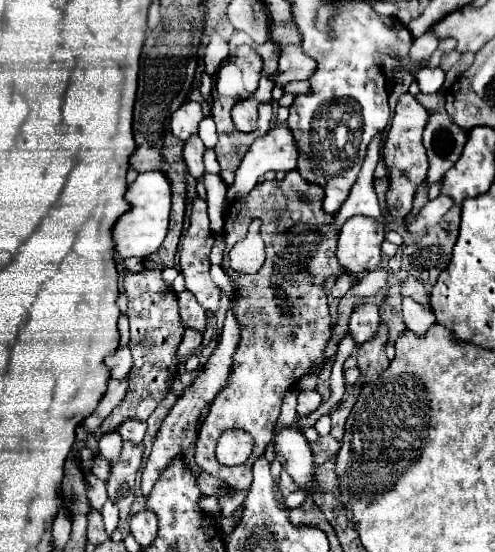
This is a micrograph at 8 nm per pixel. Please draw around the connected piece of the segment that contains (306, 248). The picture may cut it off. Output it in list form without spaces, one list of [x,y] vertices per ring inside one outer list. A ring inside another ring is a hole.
[[[290,170],[286,172],[286,176],[280,182],[262,182],[262,188],[258,190],[258,198],[256,200],[256,188],[254,188],[254,196],[252,192],[248,196],[242,196],[238,200],[232,200],[228,204],[226,216],[224,216],[224,240],[226,240],[226,250],[224,250],[224,260],[222,260],[222,268],[236,278],[236,296],[232,300],[232,312],[240,324],[240,342],[236,346],[236,352],[232,356],[232,374],[228,376],[224,388],[218,392],[216,400],[212,400],[210,404],[210,412],[202,422],[202,430],[196,442],[196,462],[198,466],[216,476],[222,478],[230,488],[234,490],[248,490],[252,484],[252,464],[264,454],[266,446],[272,440],[272,432],[276,426],[276,420],[280,416],[280,404],[284,400],[286,390],[300,380],[300,376],[304,376],[308,372],[308,368],[312,364],[316,364],[316,360],[320,360],[320,356],[324,354],[324,348],[332,336],[332,322],[330,322],[330,312],[328,312],[328,304],[326,304],[326,292],[324,292],[324,282],[334,276],[338,278],[344,268],[340,266],[338,258],[336,258],[336,242],[338,242],[338,234],[330,236],[330,238],[320,238],[318,230],[320,226],[332,226],[336,222],[336,214],[328,214],[322,208],[322,198],[324,198],[323,188],[310,185],[303,180],[298,170]],[[252,220],[260,220],[260,236],[266,244],[266,262],[260,268],[258,274],[254,276],[236,276],[236,272],[230,268],[228,262],[228,250],[242,238],[246,238],[248,234],[248,226],[252,224]],[[282,296],[286,298],[284,306],[278,306],[278,298]],[[230,428],[242,428],[248,434],[254,436],[254,452],[248,458],[246,464],[242,466],[222,466],[216,458],[214,458],[214,448],[218,438],[222,436],[222,432],[230,430]]]

